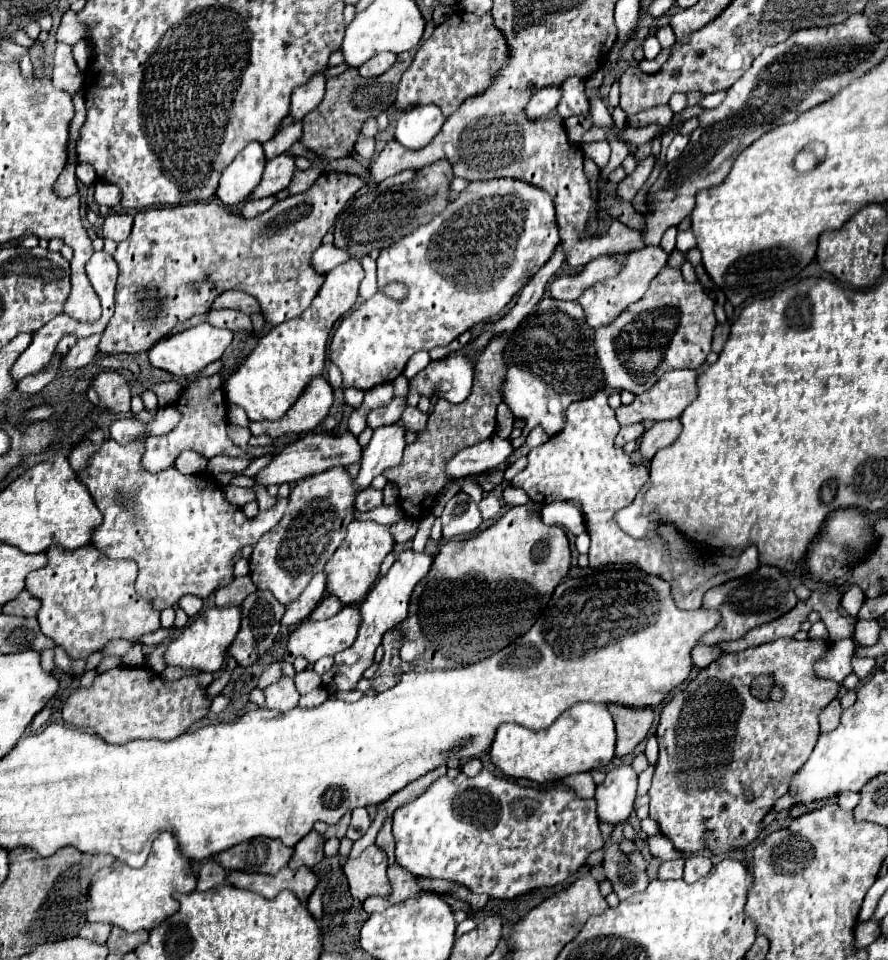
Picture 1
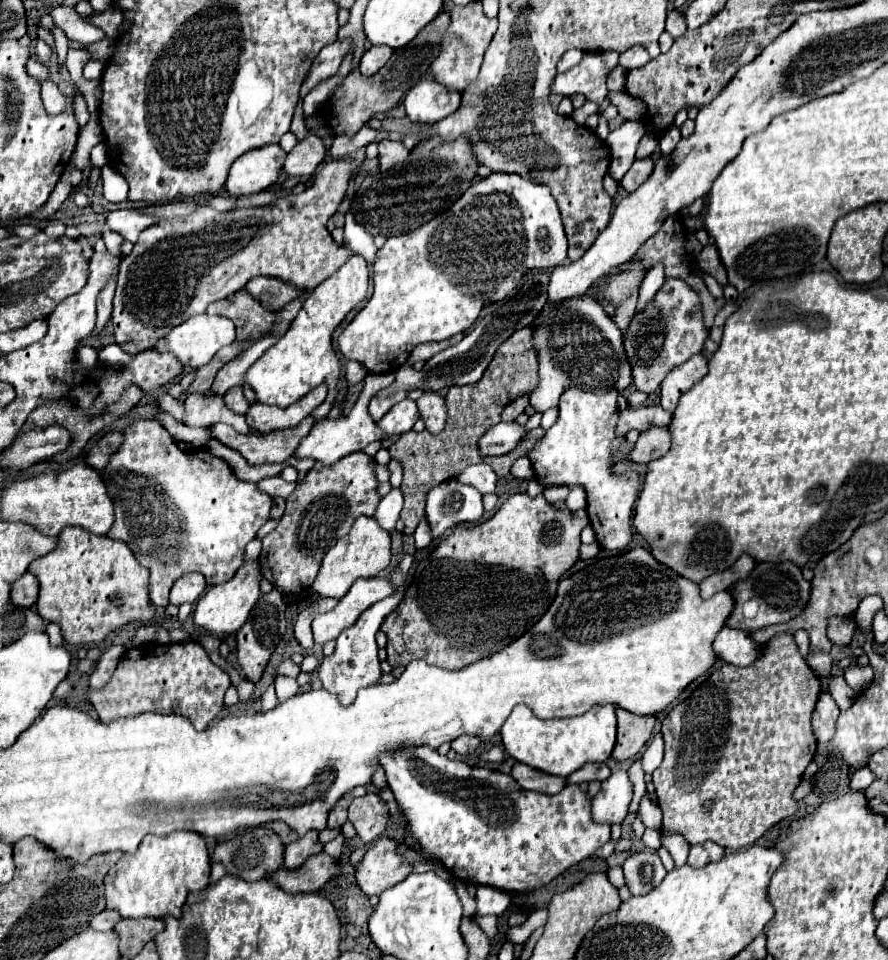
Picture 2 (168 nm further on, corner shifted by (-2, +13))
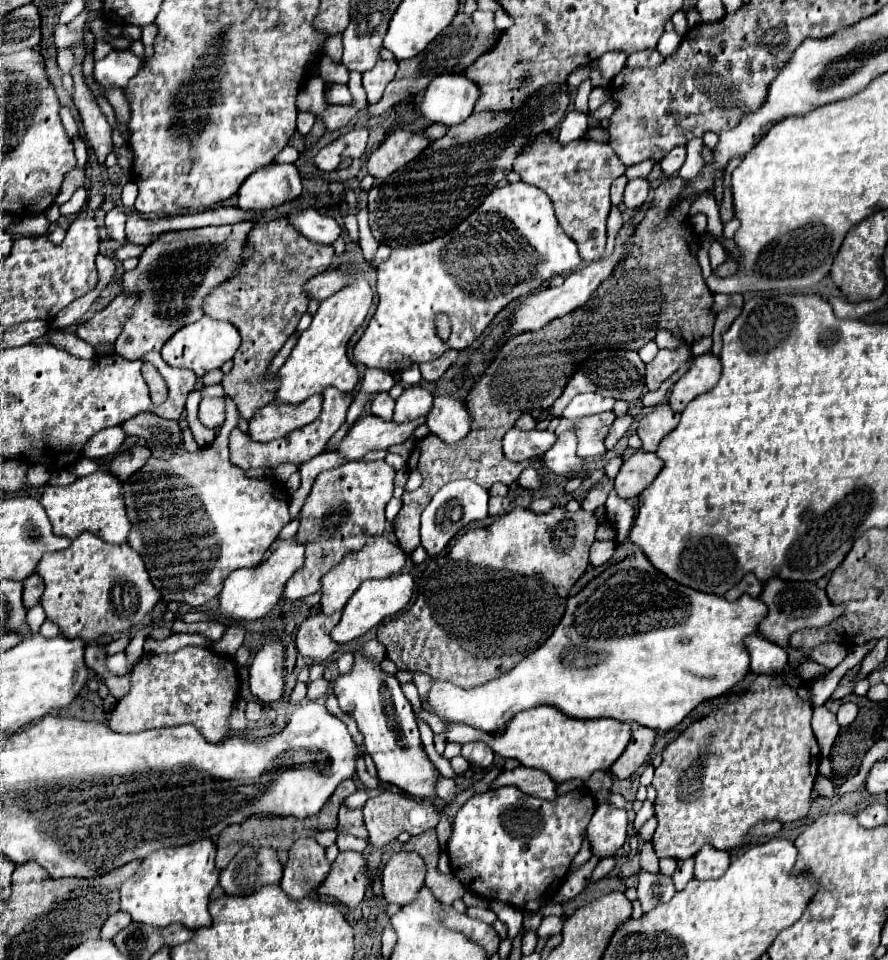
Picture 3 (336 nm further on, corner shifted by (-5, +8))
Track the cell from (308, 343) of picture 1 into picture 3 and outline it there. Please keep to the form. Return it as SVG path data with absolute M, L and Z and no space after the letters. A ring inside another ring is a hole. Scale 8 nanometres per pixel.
M356 276L354 284L348 284L334 296L326 298L308 330L302 332L298 344L294 346L286 364L278 370L280 374L280 390L276 398L286 404L300 404L312 394L322 392L328 386L338 390L352 390L360 382L360 374L354 364L348 360L348 342L352 334L362 326L372 304L372 288L364 276Z

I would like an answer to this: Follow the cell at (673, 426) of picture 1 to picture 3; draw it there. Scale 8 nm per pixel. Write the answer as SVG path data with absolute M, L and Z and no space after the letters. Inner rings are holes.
M636 450L624 460L616 476L614 490L624 500L636 498L644 488L648 488L648 484L658 476L660 470L662 470L662 460L656 454Z

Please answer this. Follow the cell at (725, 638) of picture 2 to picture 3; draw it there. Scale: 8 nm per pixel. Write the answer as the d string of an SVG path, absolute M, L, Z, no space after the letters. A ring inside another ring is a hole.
M760 636L746 638L746 648L750 652L750 660L752 660L750 666L752 666L754 674L782 672L788 662L788 654L782 646L776 646Z

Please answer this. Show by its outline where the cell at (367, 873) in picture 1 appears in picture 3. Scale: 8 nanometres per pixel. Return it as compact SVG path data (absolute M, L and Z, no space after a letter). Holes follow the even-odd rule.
M396 852L382 870L382 890L388 904L412 904L424 886L426 864L416 852Z

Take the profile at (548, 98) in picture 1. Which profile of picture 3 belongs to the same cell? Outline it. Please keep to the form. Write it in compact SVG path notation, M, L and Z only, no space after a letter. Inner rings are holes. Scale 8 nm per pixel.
M612 50L612 52L606 52L604 56L598 58L600 72L604 76L602 88L608 88L608 82L626 66L626 58L628 58L628 54L624 50Z

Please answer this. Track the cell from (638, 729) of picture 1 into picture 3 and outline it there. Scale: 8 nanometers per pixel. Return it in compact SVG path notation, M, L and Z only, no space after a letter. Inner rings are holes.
M632 724L632 742L628 744L626 752L612 764L610 772L612 776L624 780L630 778L648 758L652 746L654 746L656 732L650 728L644 728L640 724Z

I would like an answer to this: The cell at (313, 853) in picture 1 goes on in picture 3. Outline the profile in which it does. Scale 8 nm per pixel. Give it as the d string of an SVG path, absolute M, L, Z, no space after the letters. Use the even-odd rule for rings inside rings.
M300 838L290 848L290 858L284 866L280 886L290 900L302 900L318 892L328 872L330 862L326 860L324 848L312 838Z

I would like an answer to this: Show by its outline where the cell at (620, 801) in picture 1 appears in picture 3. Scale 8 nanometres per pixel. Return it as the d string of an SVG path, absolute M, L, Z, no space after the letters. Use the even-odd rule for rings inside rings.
M606 802L598 804L586 828L592 856L598 856L598 858L616 856L618 848L622 848L626 840L626 826L628 826L626 810L612 808Z

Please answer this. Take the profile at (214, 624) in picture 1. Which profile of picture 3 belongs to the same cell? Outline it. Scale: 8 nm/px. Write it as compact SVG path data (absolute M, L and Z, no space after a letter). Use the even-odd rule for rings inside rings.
M276 540L276 550L270 548L268 556L256 566L256 568L240 568L234 570L222 588L220 594L220 614L232 616L236 620L258 620L264 618L282 598L286 582L292 578L294 572L298 572L304 566L304 550L306 544L290 540Z

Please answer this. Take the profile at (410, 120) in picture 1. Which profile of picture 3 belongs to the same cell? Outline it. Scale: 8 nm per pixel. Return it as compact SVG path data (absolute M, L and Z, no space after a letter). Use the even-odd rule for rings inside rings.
M440 74L430 82L420 112L432 122L454 126L472 114L478 98L478 84L464 74Z

